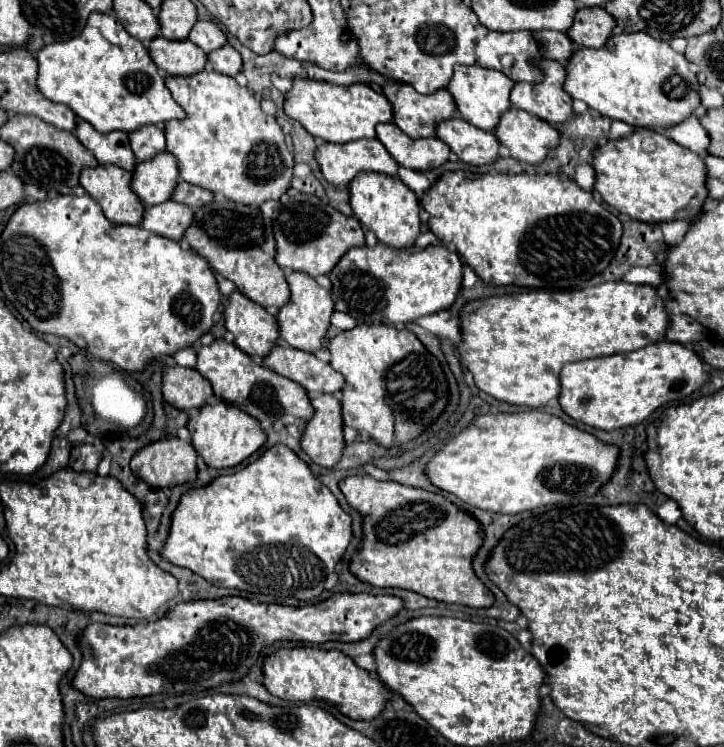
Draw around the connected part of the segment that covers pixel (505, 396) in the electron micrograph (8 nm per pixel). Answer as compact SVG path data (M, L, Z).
M610 281L596 287L542 291L528 289L512 295L494 295L488 299L474 299L460 309L460 345L456 353L460 365L474 375L480 391L498 401L526 407L542 407L560 393L560 369L564 363L604 357L642 349L664 339L668 315L658 291L648 285L632 285L624 281Z

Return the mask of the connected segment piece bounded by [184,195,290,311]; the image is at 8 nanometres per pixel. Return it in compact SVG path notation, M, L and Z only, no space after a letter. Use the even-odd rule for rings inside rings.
M214 195L214 201L194 211L194 223L190 223L186 229L184 239L190 243L190 249L202 255L216 273L232 281L236 289L250 301L262 305L268 311L276 311L290 301L286 277L274 261L276 245L272 223L260 213L258 207L234 203L222 195Z

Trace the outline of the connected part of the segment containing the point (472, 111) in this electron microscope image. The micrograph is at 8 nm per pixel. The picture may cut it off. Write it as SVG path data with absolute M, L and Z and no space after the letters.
M458 65L454 67L454 75L448 83L448 91L456 103L456 109L460 113L460 117L468 123L472 123L478 129L486 129L486 131L494 131L498 125L500 115L510 109L510 91L514 87L514 81L510 77L506 77L500 71L494 69L482 69L476 65Z

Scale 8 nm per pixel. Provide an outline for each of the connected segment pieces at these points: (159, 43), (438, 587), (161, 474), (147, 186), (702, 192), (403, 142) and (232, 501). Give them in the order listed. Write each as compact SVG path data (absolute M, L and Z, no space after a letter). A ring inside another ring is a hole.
M156 35L156 39L150 41L148 53L164 75L194 75L202 71L208 61L206 53L188 39L170 41L162 35Z
M370 475L346 477L338 487L348 505L362 515L364 543L348 565L356 579L374 587L408 589L444 603L468 607L490 607L494 603L494 595L472 569L472 555L484 537L472 515L438 493L378 481Z
M162 437L136 451L130 467L150 487L164 489L196 479L196 451L188 441Z
M162 151L150 161L138 161L132 179L130 189L148 205L158 205L170 199L178 183L178 167L174 155Z
M634 129L628 137L608 139L608 143L598 145L592 167L596 171L594 191L620 213L644 223L672 221L678 211L688 213L688 219L692 219L692 211L696 217L708 197L704 159L650 129ZM646 139L654 143L652 151L644 149Z
M380 123L376 127L376 137L392 155L392 159L398 161L400 167L416 171L440 167L450 153L446 143L442 143L438 137L412 139L402 133L394 123Z
M276 443L244 469L220 475L206 487L184 491L172 513L170 533L162 545L160 557L176 567L192 571L216 587L310 601L324 591L324 581L340 563L350 537L350 515L342 511L330 489L324 487L310 473L308 465L286 445Z

